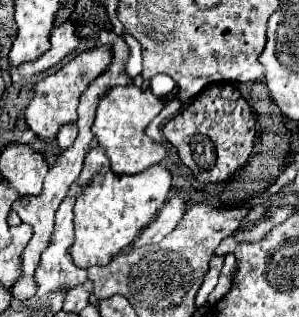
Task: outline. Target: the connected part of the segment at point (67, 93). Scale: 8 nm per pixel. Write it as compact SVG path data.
M106 45L94 47L90 51L76 55L58 73L52 73L52 75L44 77L40 83L36 83L36 95L26 109L26 125L28 125L28 129L32 129L38 135L40 141L56 139L56 133L62 125L74 123L78 119L78 113L76 113L78 99L80 99L82 91L110 65L110 59L112 59L110 55L112 55L112 51Z

